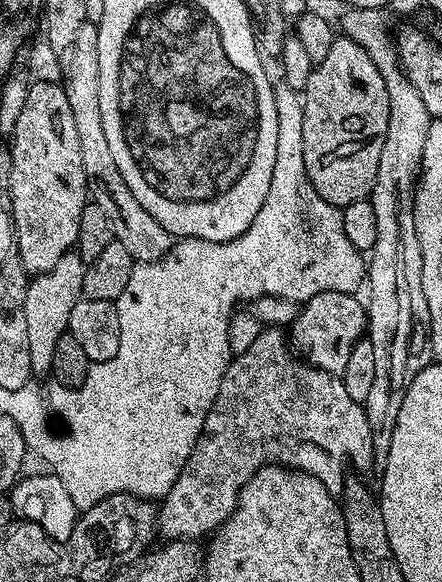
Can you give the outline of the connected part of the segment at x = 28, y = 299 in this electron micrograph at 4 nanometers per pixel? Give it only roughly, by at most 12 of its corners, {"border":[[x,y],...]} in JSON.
{"border":[[63,255],[31,280],[20,312],[34,375],[83,298],[85,263]]}

